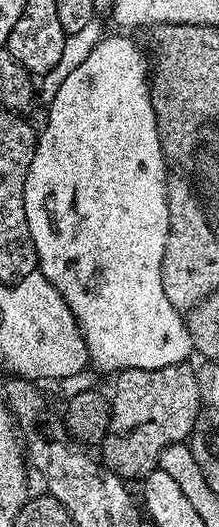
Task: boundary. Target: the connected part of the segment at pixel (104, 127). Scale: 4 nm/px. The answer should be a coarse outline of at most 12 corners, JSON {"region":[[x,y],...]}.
{"region":[[102,37],[25,181],[92,369],[194,353],[147,54]]}

